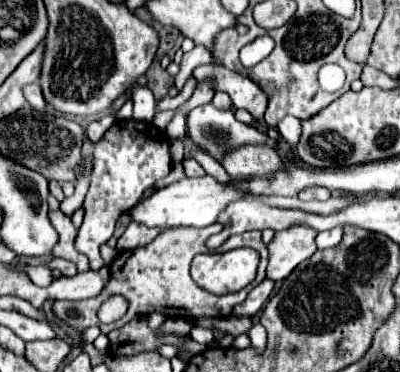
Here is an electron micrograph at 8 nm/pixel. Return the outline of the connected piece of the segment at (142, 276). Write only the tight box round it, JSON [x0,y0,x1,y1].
[53,224,269,332]

